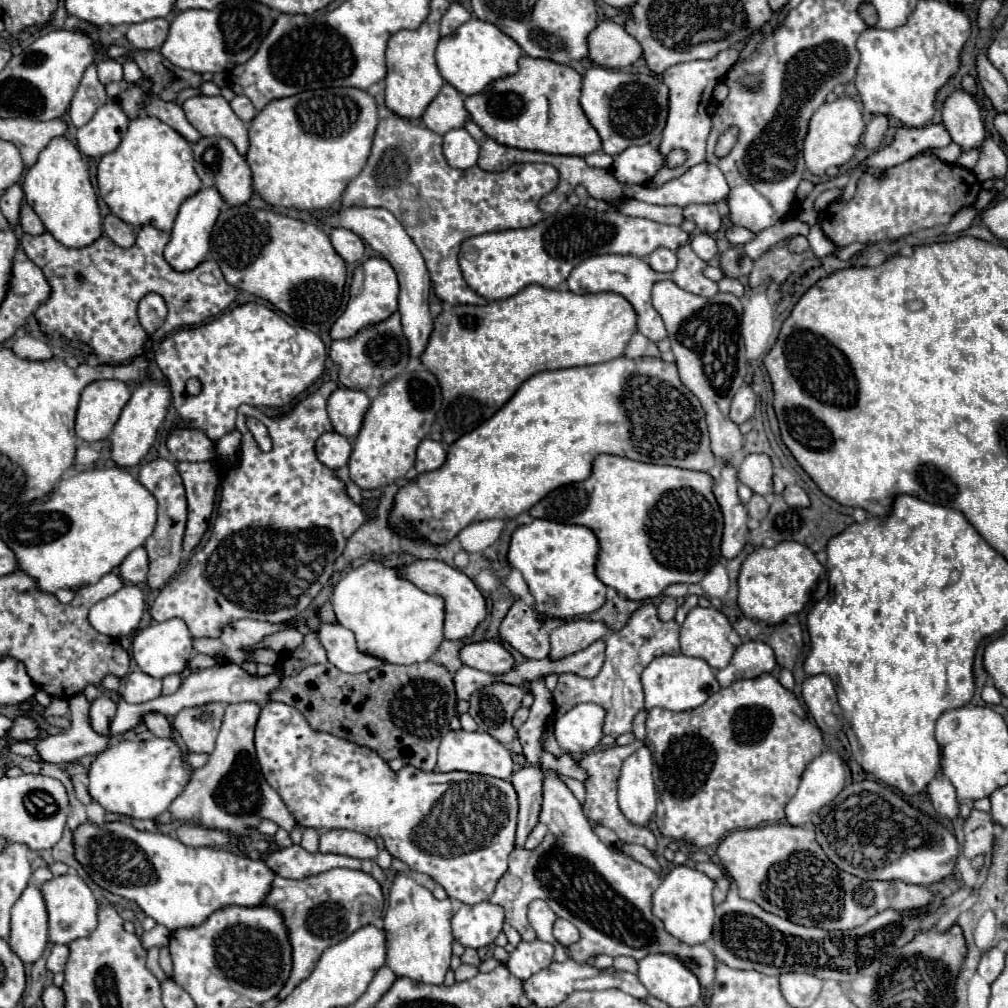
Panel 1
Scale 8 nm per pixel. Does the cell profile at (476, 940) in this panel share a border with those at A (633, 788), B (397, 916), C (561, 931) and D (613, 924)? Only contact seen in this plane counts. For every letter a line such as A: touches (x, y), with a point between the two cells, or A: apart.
A: apart
B: touches (451, 927)
C: apart
D: touches (500, 906)

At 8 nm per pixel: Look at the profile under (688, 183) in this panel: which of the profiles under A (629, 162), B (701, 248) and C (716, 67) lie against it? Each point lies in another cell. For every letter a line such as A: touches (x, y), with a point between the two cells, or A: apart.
A: touches (634, 183)
B: apart
C: touches (676, 178)

